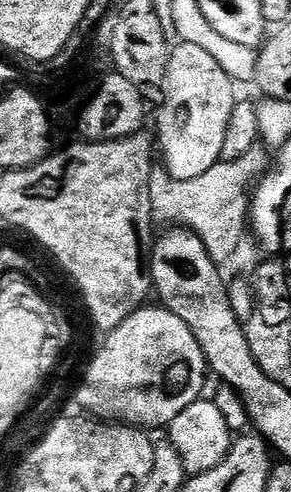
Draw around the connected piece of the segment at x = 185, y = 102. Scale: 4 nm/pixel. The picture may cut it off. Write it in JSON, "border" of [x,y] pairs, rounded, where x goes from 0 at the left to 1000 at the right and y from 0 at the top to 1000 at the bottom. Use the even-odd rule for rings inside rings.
{"border":[[[612,85],[577,114],[553,187],[560,201],[540,230],[540,299],[560,315],[560,341],[595,364],[677,364],[749,331],[773,299],[787,234],[814,203],[811,167],[694,96]]]}

